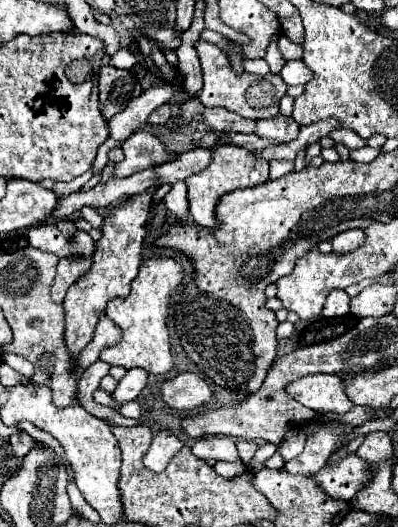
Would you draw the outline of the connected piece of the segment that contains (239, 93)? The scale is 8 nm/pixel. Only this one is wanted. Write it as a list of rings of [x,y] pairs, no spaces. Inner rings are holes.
[[[199,39],[195,43],[195,49],[203,69],[203,89],[199,91],[197,99],[205,107],[225,107],[229,111],[239,113],[245,119],[269,119],[271,115],[279,113],[277,103],[287,91],[287,85],[279,75],[267,73],[265,77],[257,77],[251,73],[245,73],[241,75],[241,79],[237,79],[233,75],[233,69],[229,67],[229,61],[225,59],[225,53],[217,45],[207,43],[205,39]]]

